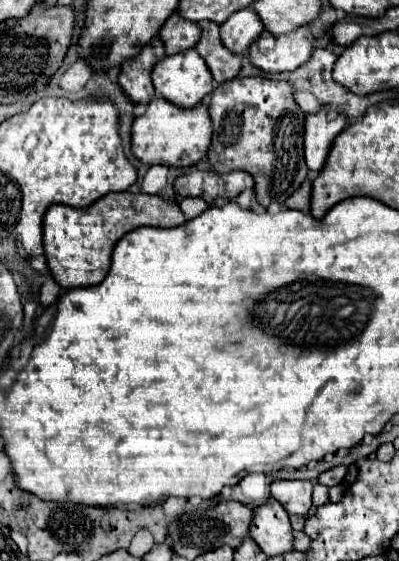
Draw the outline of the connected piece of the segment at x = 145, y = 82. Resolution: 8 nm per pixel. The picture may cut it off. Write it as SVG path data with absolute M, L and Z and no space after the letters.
M153 38L145 48L135 58L129 58L121 64L121 74L119 74L119 86L127 92L129 100L147 104L153 96L153 84L151 84L151 70L153 64L157 64L159 56L165 56L165 44L161 38Z

